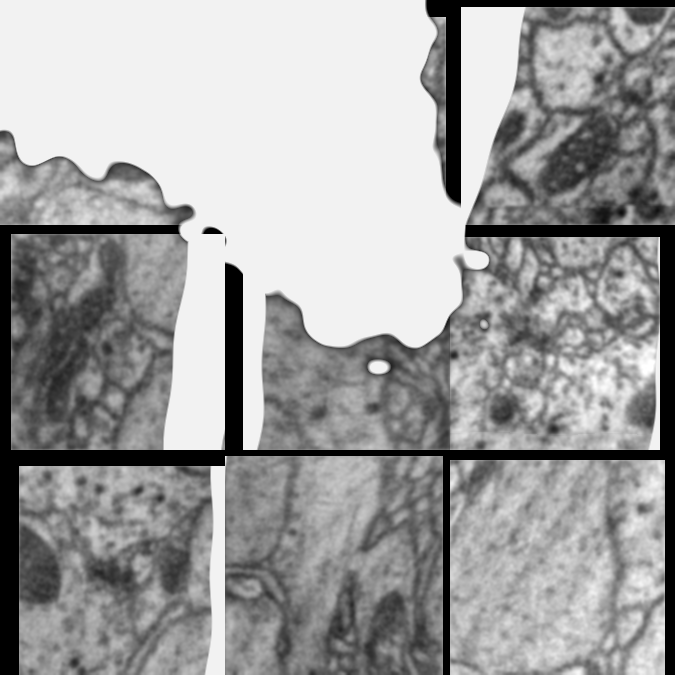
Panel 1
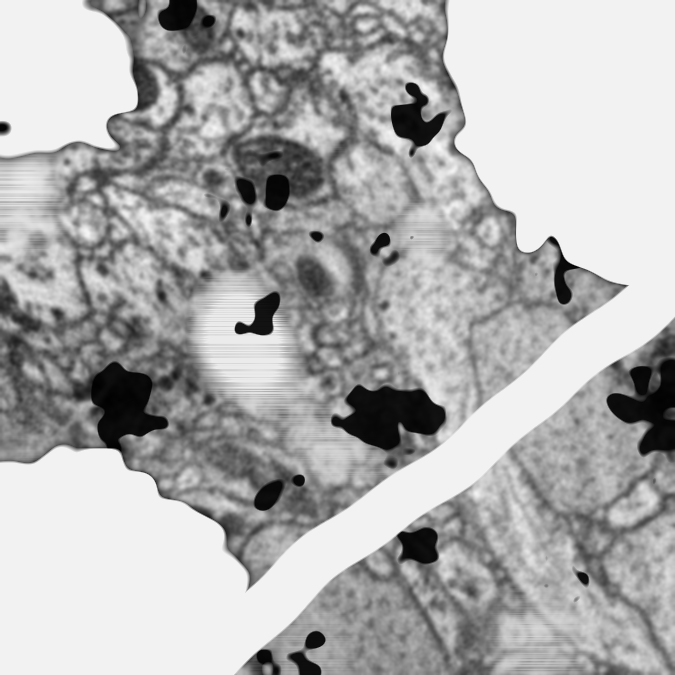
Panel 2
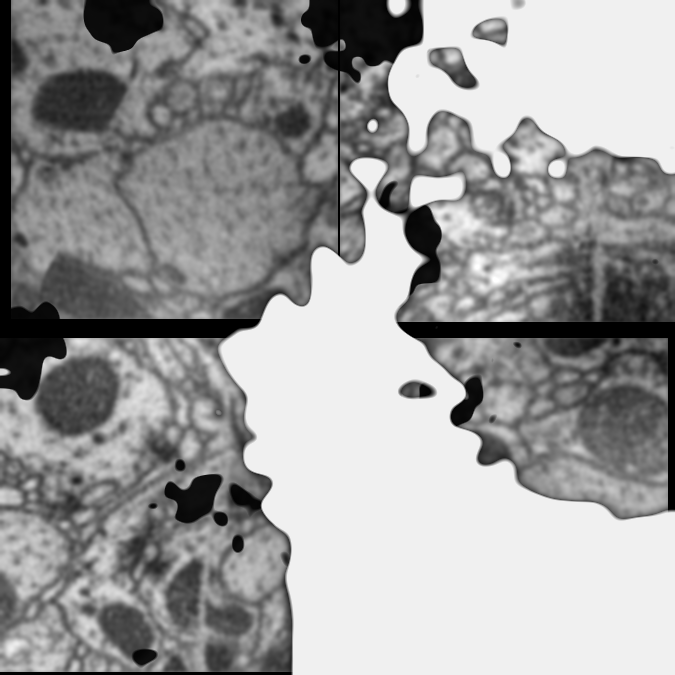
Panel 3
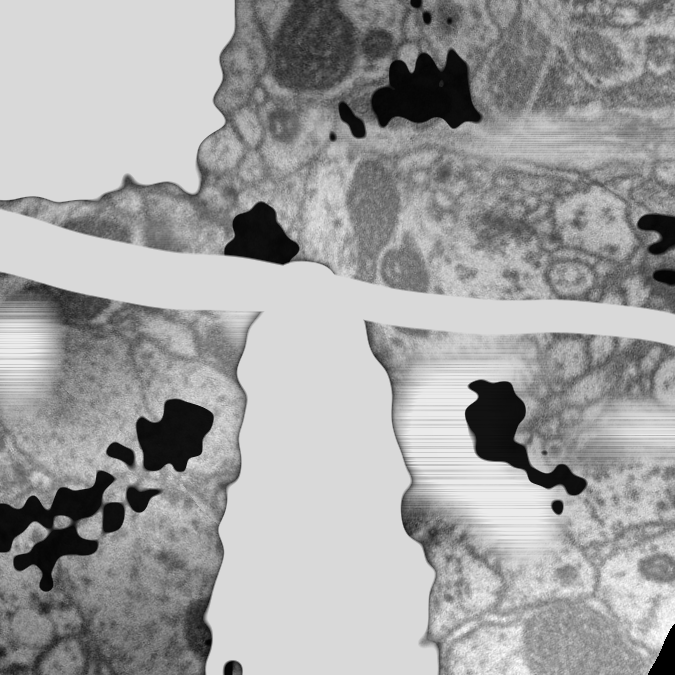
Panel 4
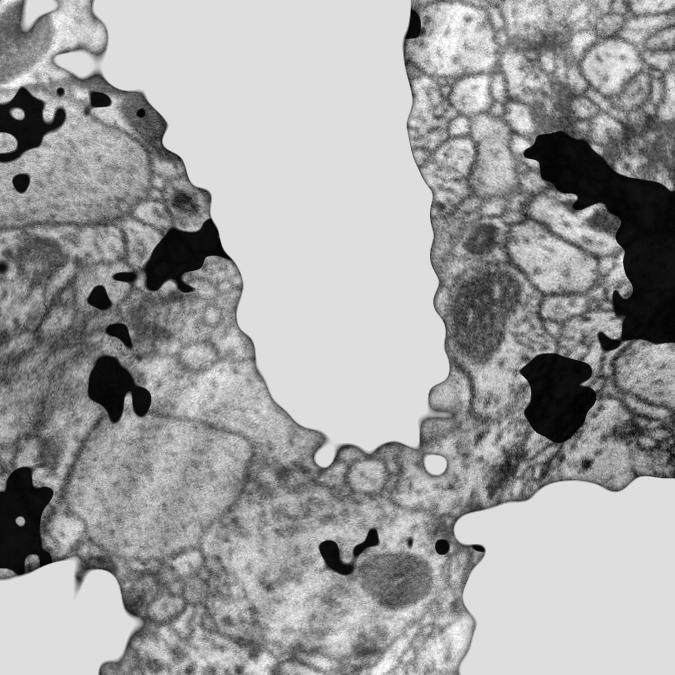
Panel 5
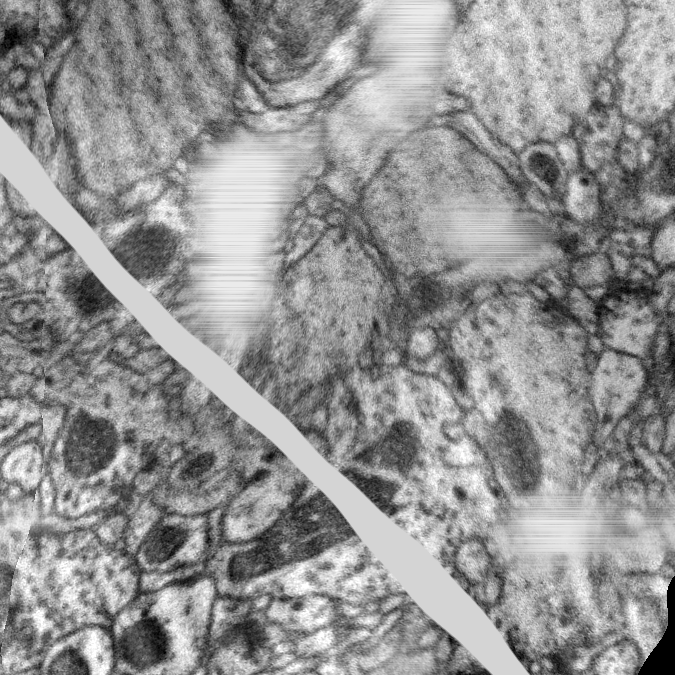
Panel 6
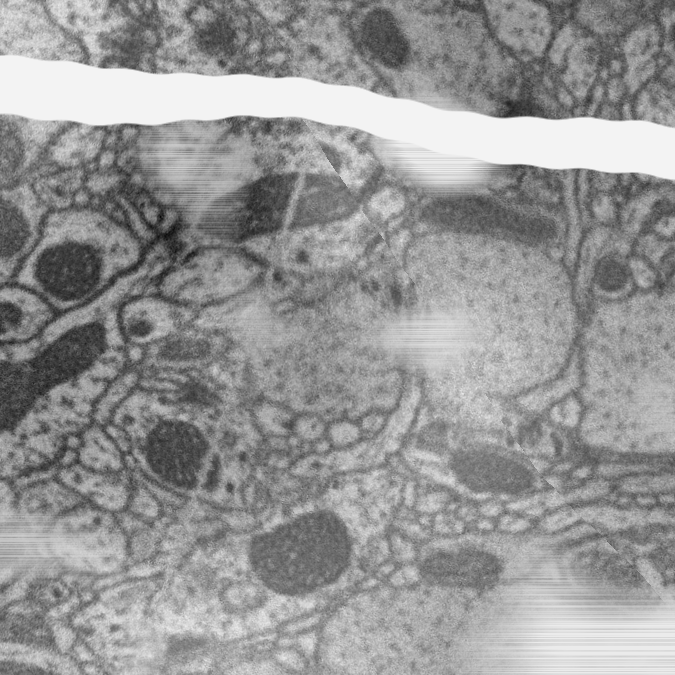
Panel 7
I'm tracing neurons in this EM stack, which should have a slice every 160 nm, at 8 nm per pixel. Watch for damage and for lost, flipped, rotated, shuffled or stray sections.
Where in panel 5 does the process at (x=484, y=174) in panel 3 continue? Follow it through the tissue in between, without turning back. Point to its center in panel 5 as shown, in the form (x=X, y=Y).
(x=471, y=93)

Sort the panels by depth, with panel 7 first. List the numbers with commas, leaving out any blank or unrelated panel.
7, 6, 1, 2, 5, 4, 3

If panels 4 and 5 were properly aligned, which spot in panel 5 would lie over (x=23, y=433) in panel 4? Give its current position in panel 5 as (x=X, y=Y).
(x=118, y=546)

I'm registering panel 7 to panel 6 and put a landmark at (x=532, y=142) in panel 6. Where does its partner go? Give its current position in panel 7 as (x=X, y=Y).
(x=628, y=306)

